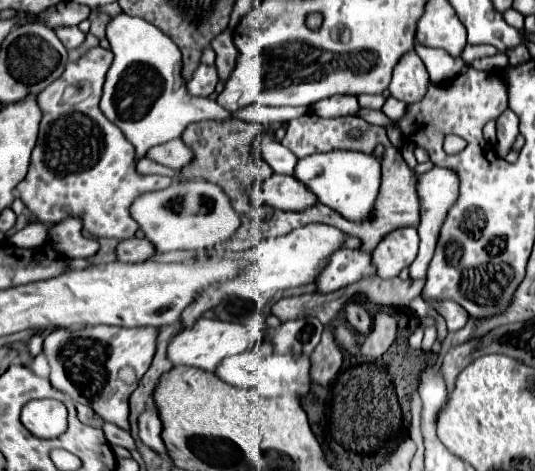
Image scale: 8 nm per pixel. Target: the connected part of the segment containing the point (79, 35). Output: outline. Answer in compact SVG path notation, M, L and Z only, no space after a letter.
M58 27L58 29L54 29L54 31L56 31L58 39L64 43L66 49L74 49L74 47L82 45L82 41L84 41L84 37L86 37L78 27Z

